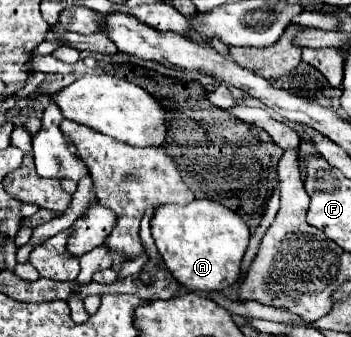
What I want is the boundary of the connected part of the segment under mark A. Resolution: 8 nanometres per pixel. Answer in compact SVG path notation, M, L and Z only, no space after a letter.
M193 200L187 206L175 206L175 204L161 206L151 218L151 234L155 238L159 254L165 260L167 270L175 276L175 280L187 286L189 290L203 290L203 292L223 290L239 278L241 260L249 244L249 226L235 212L211 200Z

